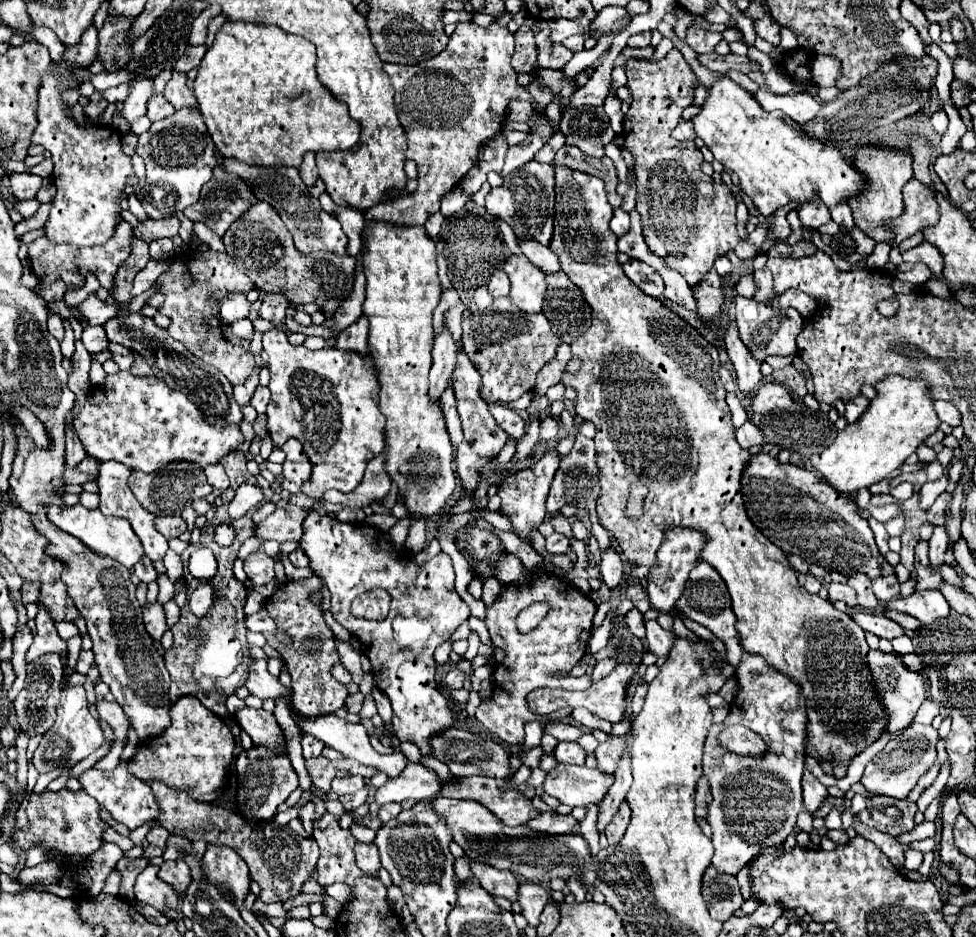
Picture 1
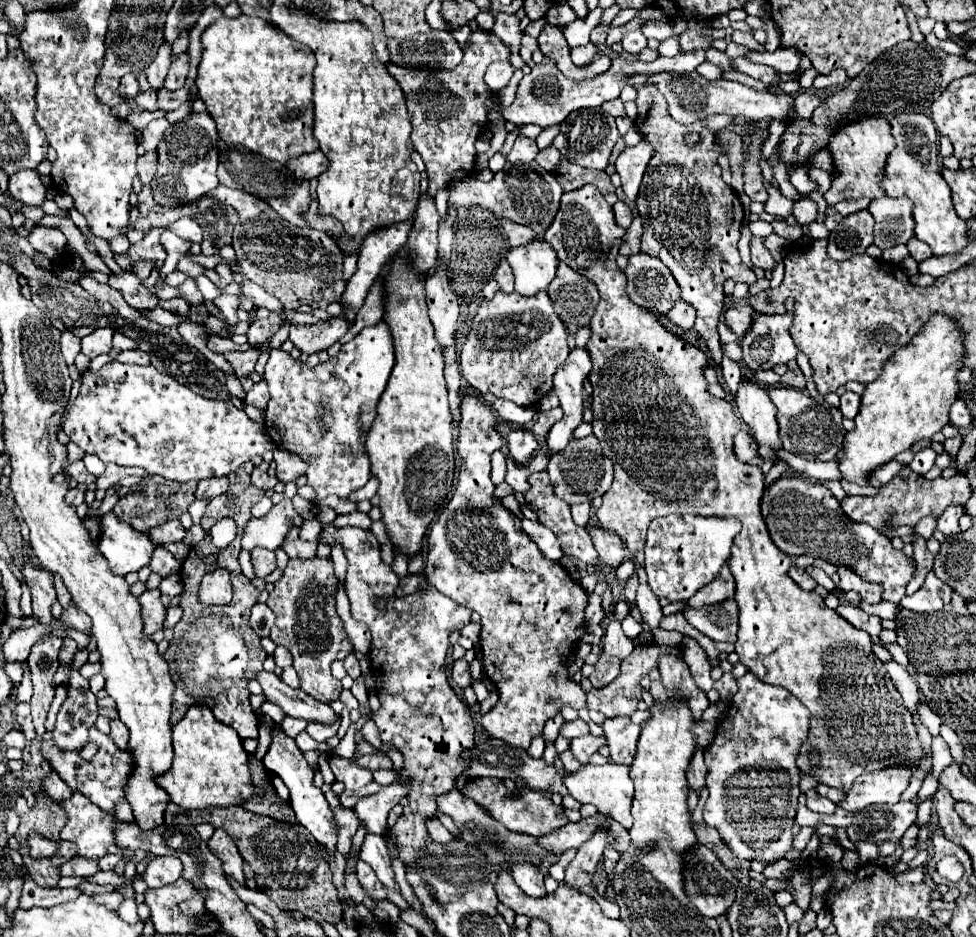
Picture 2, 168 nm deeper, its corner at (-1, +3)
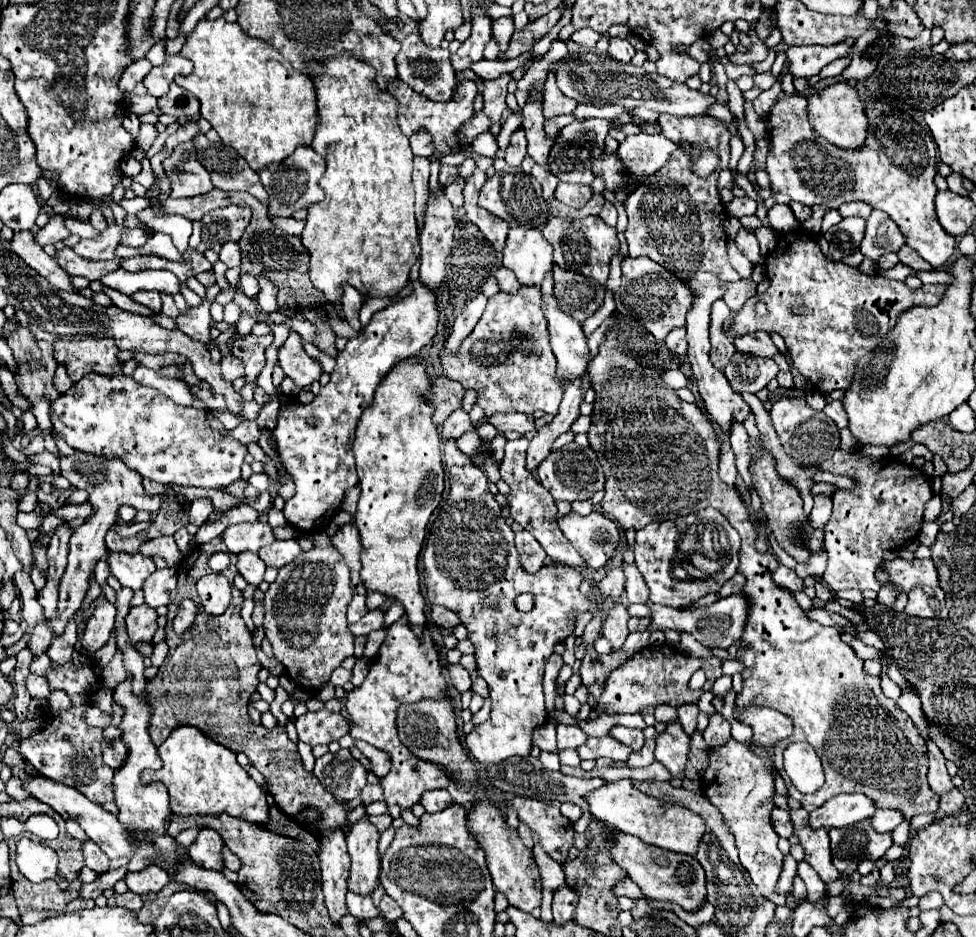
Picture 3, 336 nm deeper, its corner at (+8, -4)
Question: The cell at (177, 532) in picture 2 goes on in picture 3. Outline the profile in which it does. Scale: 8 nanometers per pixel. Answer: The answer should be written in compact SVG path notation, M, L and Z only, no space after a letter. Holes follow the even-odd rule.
M157 537L157 539L149 539L139 547L141 553L153 557L153 555L161 555L169 567L175 567L181 561L181 551L175 543L173 537Z

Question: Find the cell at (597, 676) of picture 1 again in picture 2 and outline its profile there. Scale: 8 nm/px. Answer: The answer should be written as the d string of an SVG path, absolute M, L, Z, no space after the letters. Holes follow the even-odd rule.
M610 620L608 626L606 626L606 634L602 638L602 648L606 654L610 656L618 656L618 658L626 658L632 650L634 650L634 644L632 640L622 632L622 626L618 620Z

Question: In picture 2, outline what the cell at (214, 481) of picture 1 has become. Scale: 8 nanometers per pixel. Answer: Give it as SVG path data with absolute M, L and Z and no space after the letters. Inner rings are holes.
M206 478L198 482L198 490L196 490L196 498L206 498L212 500L220 494L224 494L228 490L228 478Z

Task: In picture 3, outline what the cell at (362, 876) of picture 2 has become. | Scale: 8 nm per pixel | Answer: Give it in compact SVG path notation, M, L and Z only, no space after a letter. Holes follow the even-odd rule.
M349 891L347 893L347 907L349 907L349 913L357 919L371 919L371 917L379 915L379 911L373 905L369 895L357 895L357 893Z

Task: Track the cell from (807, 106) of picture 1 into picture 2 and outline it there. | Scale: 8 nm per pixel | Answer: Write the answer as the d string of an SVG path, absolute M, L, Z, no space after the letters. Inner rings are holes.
M696 70L694 72L660 72L646 80L646 84L658 86L662 96L666 98L670 106L670 114L676 122L682 124L694 124L698 120L704 120L712 114L728 114L736 118L736 122L756 122L762 118L776 118L786 120L786 112L790 110L792 96L788 94L770 94L768 90L756 92L740 82L728 82L728 80L704 80Z

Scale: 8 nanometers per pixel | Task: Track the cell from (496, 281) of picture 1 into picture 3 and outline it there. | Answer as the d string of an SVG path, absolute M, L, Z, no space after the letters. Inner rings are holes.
M499 267L499 269L495 271L495 279L497 279L497 283L499 283L499 291L509 293L509 295L517 293L519 287L521 287L519 281L517 281L517 277L513 277L513 273L509 273L509 269L505 269L505 267Z

